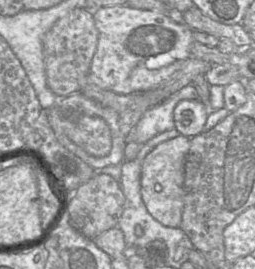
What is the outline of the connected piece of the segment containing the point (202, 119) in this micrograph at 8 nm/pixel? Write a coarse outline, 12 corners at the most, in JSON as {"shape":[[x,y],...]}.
{"shape":[[199,99],[181,100],[175,129],[188,138],[203,132],[209,107]]}

